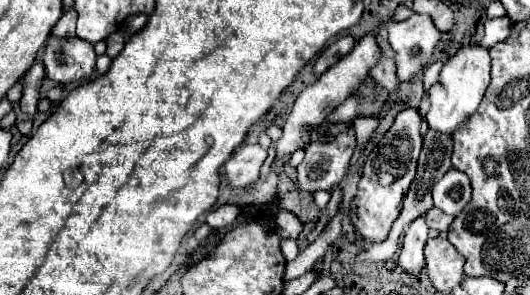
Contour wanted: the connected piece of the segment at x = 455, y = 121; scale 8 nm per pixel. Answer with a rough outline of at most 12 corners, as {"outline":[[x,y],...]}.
{"outline":[[463,46],[429,90],[429,128],[453,134],[489,86],[489,50]]}

